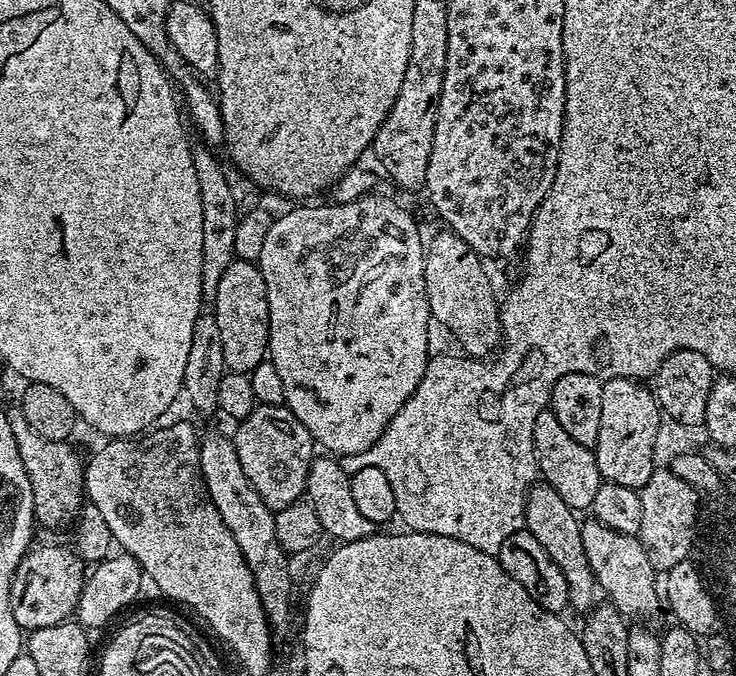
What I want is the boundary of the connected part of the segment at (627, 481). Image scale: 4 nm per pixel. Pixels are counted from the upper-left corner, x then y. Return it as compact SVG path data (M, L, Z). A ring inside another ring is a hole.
M625 376L603 381L602 422L598 426L598 442L594 449L601 481L637 490L650 482L656 439L660 436L660 420L662 413L651 387L638 380L627 380Z

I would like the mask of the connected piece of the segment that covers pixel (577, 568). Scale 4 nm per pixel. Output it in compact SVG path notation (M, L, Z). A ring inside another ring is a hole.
M543 482L533 484L528 491L528 501L524 511L524 528L538 542L542 542L542 550L550 554L552 561L562 570L562 578L566 578L568 602L571 611L587 614L598 603L598 585L594 570L590 570L590 562L586 562L586 550L582 546L581 521L576 520L577 513L562 498L558 498L558 490Z

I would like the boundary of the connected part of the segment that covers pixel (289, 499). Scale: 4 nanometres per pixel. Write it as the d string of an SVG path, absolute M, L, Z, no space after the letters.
M257 404L256 409L245 420L239 421L235 428L232 445L236 448L238 462L242 462L242 470L250 480L250 486L258 492L258 498L262 498L273 513L297 503L305 495L308 471L314 459L314 441L310 430L306 430L306 426L302 426L302 422L298 422L284 404Z

